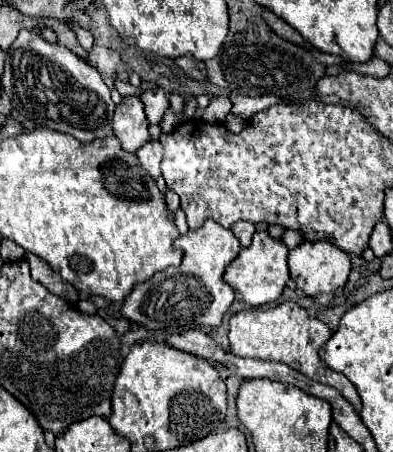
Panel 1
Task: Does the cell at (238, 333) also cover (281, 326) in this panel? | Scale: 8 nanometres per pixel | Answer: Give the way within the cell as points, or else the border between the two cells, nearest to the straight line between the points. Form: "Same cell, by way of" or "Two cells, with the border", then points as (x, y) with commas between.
Same cell, by way of (262, 336)

